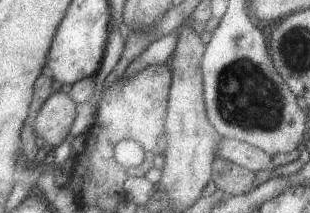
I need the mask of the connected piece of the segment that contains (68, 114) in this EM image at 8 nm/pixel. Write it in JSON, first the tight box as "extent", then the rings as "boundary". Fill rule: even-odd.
{"extent":[35,92,78,148],"boundary":[[[53,92],[44,102],[35,119],[35,130],[41,145],[45,148],[56,148],[66,141],[70,127],[77,119],[78,103],[70,93]]]}

